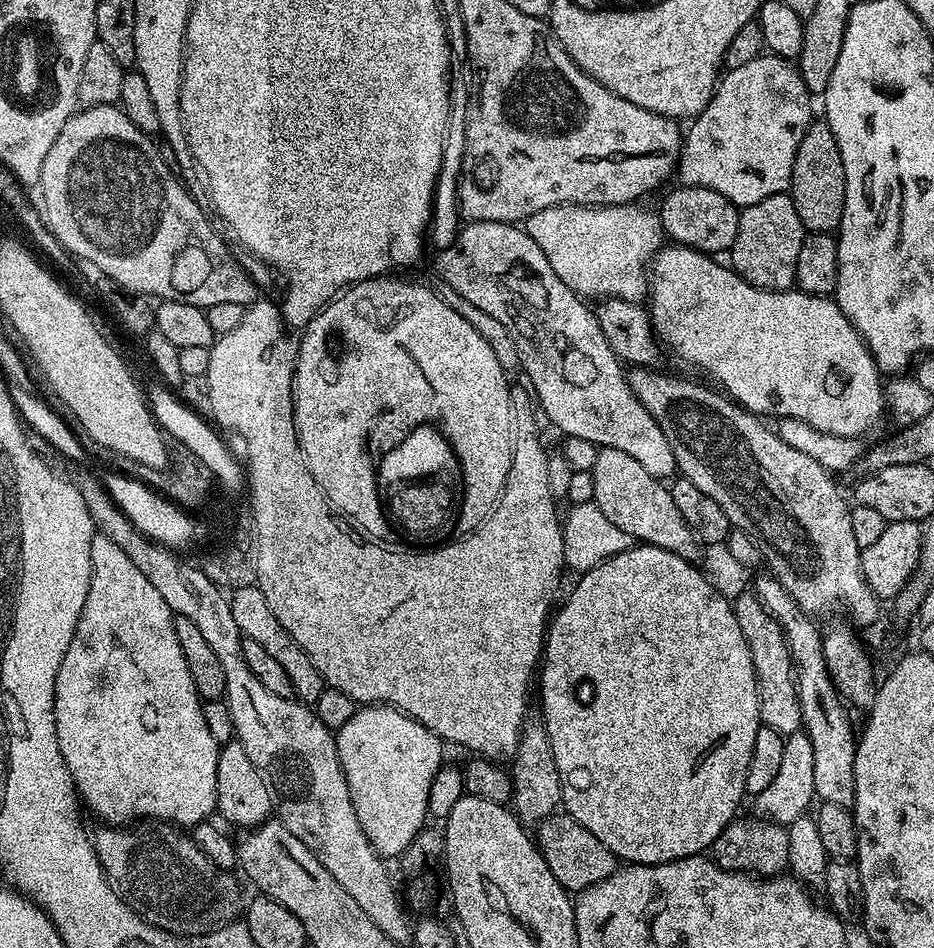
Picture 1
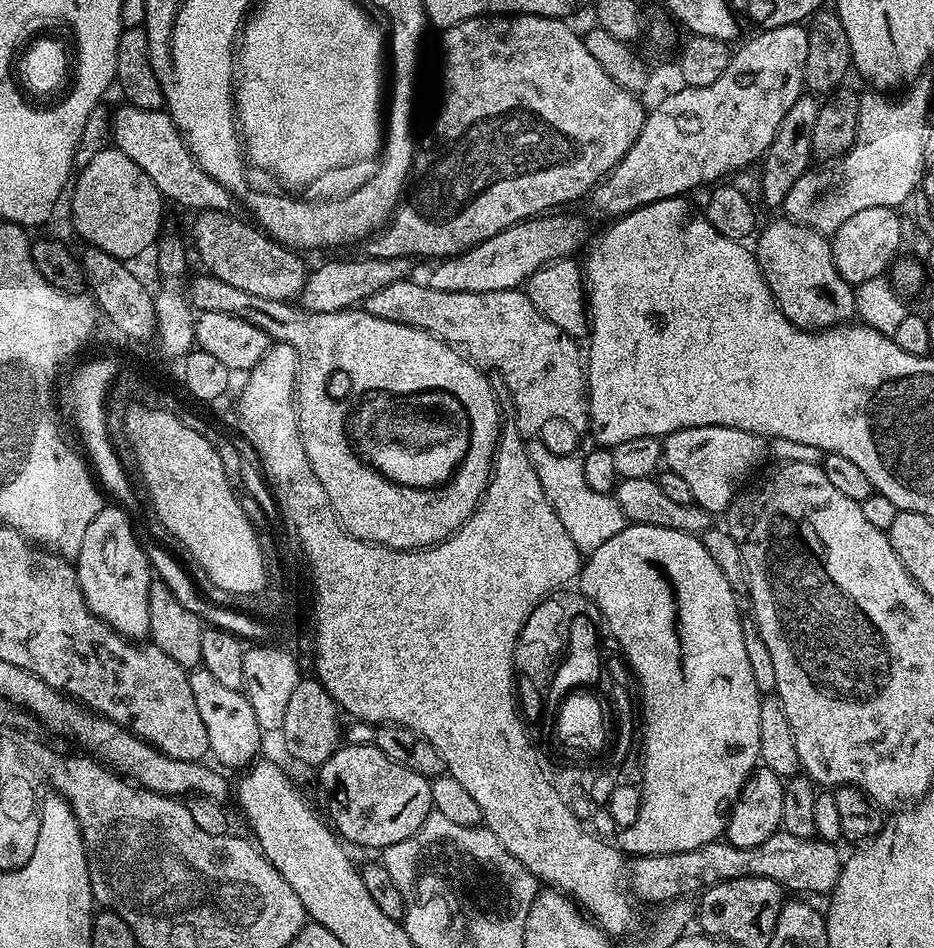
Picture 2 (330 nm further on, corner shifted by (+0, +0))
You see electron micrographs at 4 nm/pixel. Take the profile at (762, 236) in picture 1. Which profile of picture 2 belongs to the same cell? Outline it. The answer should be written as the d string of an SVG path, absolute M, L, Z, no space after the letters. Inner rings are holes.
M779 219L759 229L755 237L757 240L756 244L754 243L754 255L782 314L793 326L802 328L805 332L818 333L847 325L857 315L856 294L853 285L848 284L846 278L838 274L838 266L834 266L834 254L829 237L814 228L805 228L803 224L796 223L795 219Z

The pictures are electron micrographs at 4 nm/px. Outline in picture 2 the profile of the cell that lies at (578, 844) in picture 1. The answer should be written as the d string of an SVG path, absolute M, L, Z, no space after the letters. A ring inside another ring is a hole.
M783 830L774 833L766 842L762 842L753 848L735 848L727 842L707 844L698 850L686 850L674 854L658 854L657 856L638 856L631 861L630 876L636 879L636 890L644 900L652 904L667 905L669 902L680 902L685 898L695 897L703 893L705 888L713 888L727 880L734 878L746 878L747 876L765 876L774 882L778 882L781 888L792 894L804 894L800 892L824 892L831 893L832 887L838 882L842 867L842 855L836 849L835 843L819 838L794 838L794 834Z

